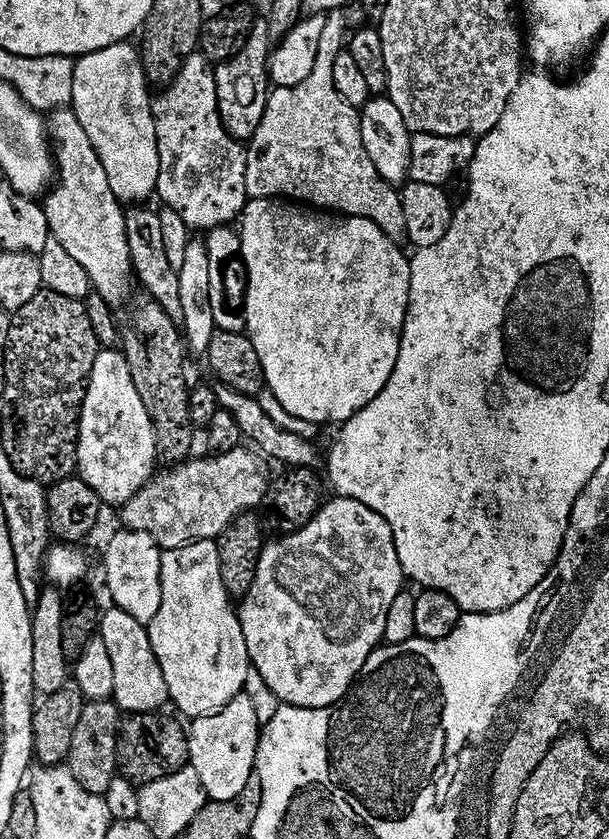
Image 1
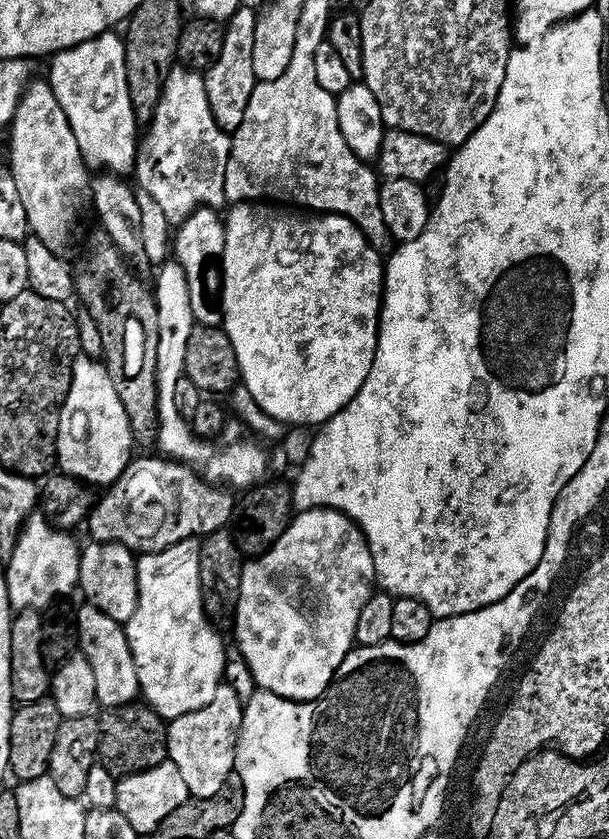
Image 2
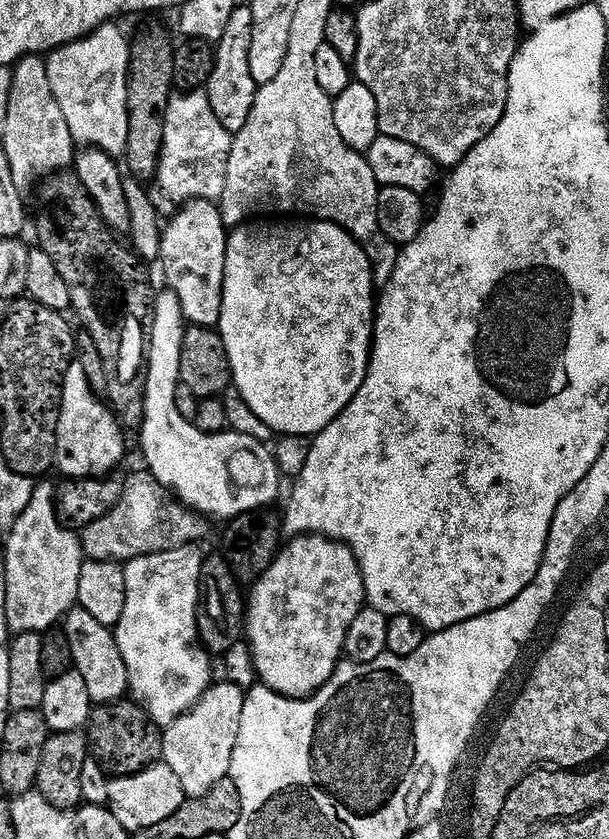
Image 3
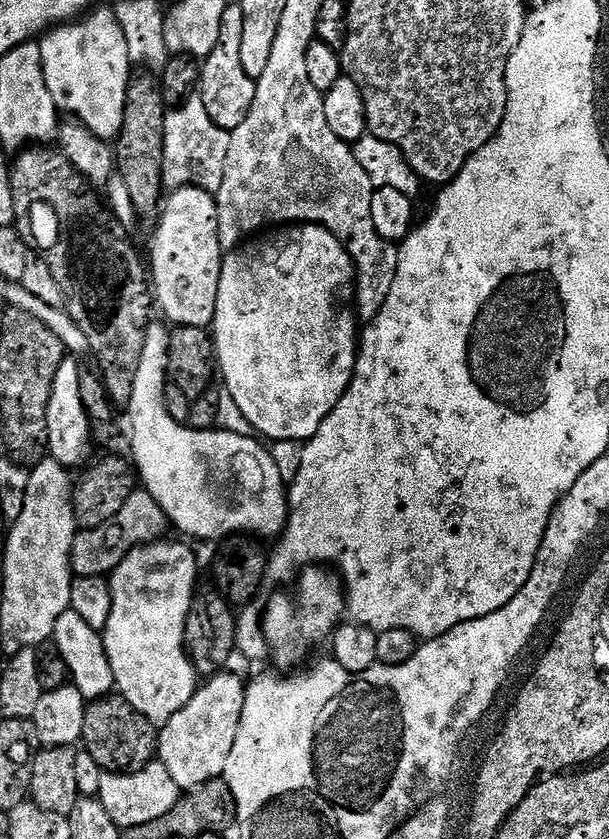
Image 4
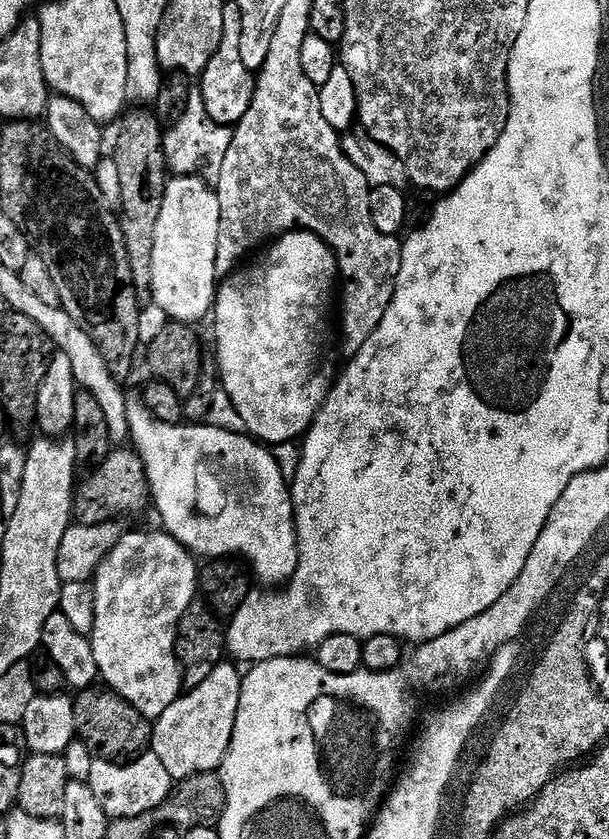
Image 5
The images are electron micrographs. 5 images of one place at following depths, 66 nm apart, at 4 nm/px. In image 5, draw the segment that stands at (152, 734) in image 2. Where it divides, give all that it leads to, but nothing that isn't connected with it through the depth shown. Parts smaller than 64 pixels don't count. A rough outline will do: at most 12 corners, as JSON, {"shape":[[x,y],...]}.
{"shape":[[107,686],[75,697],[89,757],[127,762],[152,743],[152,724]]}

